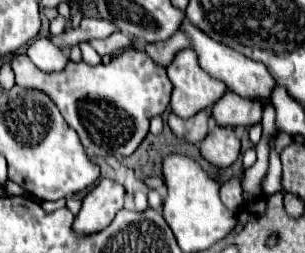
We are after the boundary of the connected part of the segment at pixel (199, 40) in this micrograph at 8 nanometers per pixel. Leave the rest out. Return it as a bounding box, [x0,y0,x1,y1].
[181,20,277,106]

